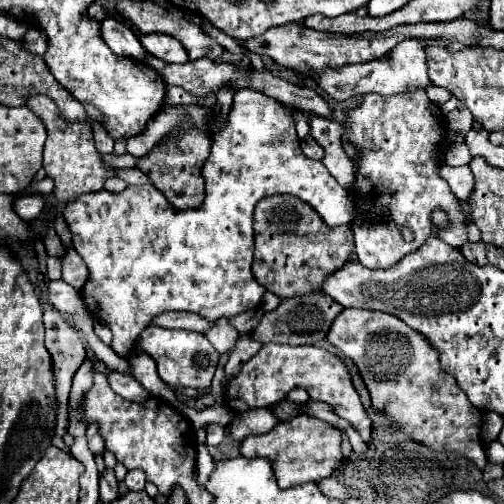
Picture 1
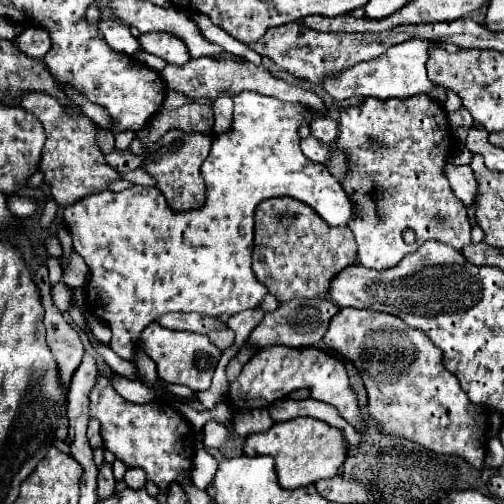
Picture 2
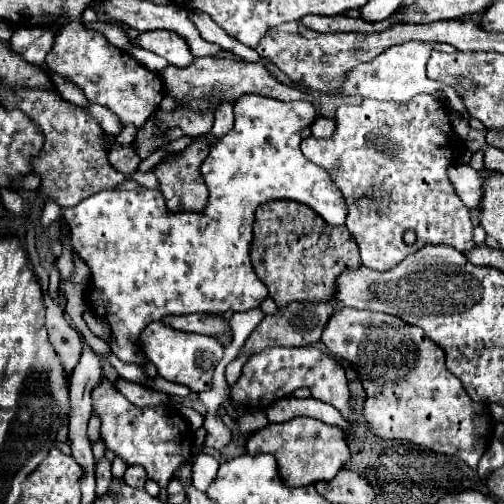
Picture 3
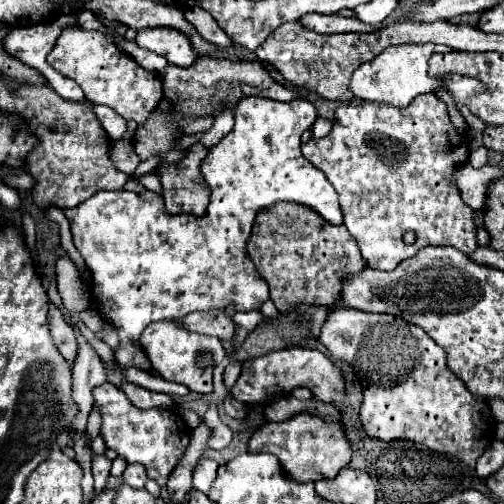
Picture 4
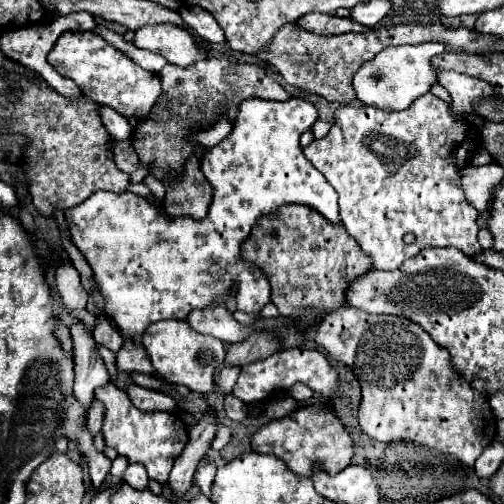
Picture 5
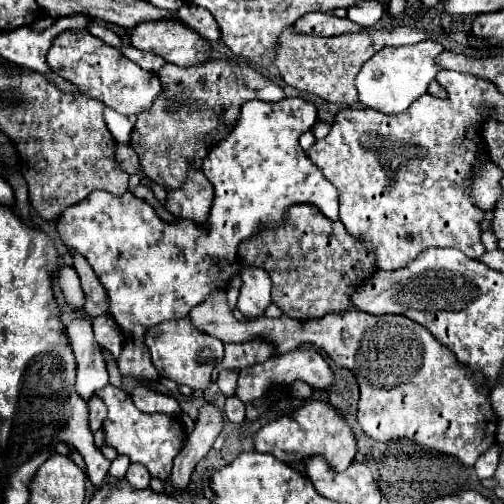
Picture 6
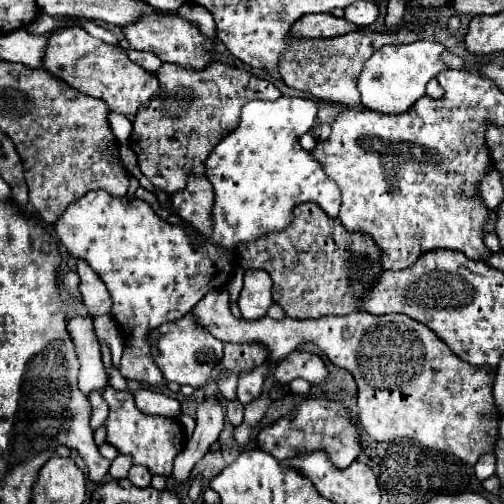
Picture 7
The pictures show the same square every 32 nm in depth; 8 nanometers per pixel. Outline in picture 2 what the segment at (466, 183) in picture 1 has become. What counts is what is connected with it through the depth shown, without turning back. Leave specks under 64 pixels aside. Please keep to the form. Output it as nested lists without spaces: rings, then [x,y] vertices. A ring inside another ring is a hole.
[[[446,166],[444,174],[448,176],[450,180],[450,186],[452,190],[456,192],[456,196],[466,204],[466,206],[474,206],[476,204],[476,190],[478,190],[478,184],[476,184],[476,174],[472,172],[470,166]]]

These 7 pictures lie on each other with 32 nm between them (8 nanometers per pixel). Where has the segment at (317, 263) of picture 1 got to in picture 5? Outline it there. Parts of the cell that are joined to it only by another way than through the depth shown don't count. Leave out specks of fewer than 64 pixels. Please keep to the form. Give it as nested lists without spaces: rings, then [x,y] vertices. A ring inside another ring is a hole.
[[[288,204],[280,208],[278,218],[260,220],[242,244],[242,258],[268,276],[272,302],[288,318],[296,318],[300,310],[308,308],[328,314],[346,306],[350,284],[372,270],[372,260],[360,252],[360,244],[348,236],[342,224],[332,224],[314,208],[302,204]]]

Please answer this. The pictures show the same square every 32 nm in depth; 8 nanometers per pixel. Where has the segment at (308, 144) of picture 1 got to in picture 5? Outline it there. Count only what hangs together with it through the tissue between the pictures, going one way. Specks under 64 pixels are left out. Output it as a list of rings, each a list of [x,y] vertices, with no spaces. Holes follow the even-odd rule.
[[[442,72],[442,86],[450,92],[452,104],[436,98],[434,94],[424,94],[410,104],[404,112],[384,112],[372,106],[342,106],[336,110],[334,124],[326,138],[314,140],[304,148],[304,156],[326,176],[326,180],[336,188],[340,196],[340,220],[348,234],[356,238],[362,250],[372,256],[374,268],[396,270],[404,260],[414,258],[420,250],[430,246],[454,246],[466,256],[474,258],[482,252],[478,242],[478,218],[480,212],[468,204],[460,176],[466,166],[472,164],[474,150],[478,150],[478,128],[468,122],[476,116],[474,104],[482,98],[498,98],[490,84],[476,80],[472,76]],[[412,232],[416,236],[414,244],[406,244],[404,236]]]

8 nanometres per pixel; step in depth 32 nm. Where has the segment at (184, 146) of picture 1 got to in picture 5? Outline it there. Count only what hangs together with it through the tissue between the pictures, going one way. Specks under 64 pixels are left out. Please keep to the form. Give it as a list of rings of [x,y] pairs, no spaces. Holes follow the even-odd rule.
[[[192,156],[186,162],[186,172],[182,180],[174,186],[166,184],[164,208],[170,216],[190,216],[194,220],[204,220],[212,202],[212,186],[204,178],[198,158]]]

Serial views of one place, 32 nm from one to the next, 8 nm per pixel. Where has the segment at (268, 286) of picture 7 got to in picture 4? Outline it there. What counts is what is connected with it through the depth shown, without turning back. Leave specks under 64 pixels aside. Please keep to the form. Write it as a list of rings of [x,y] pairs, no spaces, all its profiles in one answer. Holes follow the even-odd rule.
[[[260,96],[242,98],[234,112],[234,128],[214,148],[208,150],[202,160],[201,172],[210,182],[210,204],[202,218],[190,214],[168,216],[162,196],[154,192],[96,192],[80,204],[80,208],[64,211],[69,221],[76,248],[80,248],[92,272],[92,296],[102,302],[98,310],[106,322],[110,322],[120,336],[120,346],[114,352],[120,368],[140,368],[150,372],[150,360],[140,348],[140,334],[150,322],[184,318],[194,310],[226,308],[234,302],[236,311],[248,312],[262,308],[268,300],[268,284],[256,274],[254,264],[246,258],[246,240],[250,238],[252,224],[260,210],[268,210],[278,202],[296,202],[316,210],[326,222],[342,224],[342,212],[338,206],[338,194],[328,182],[324,172],[310,164],[300,150],[300,136],[312,128],[316,120],[314,104],[296,98],[292,102],[276,102]]]

